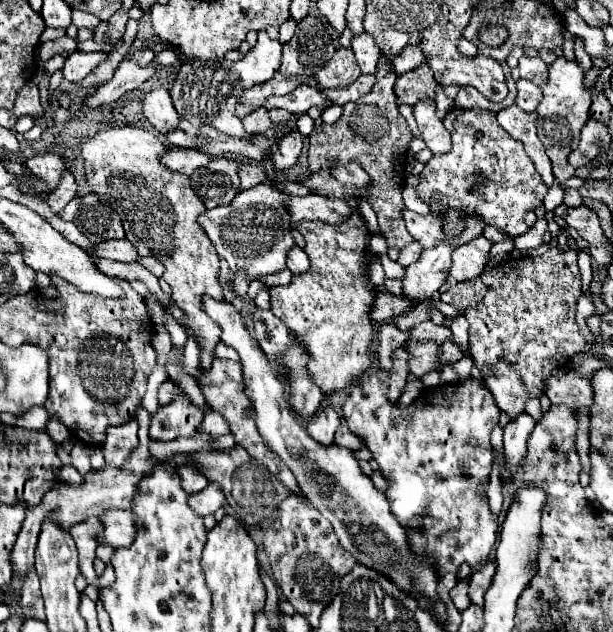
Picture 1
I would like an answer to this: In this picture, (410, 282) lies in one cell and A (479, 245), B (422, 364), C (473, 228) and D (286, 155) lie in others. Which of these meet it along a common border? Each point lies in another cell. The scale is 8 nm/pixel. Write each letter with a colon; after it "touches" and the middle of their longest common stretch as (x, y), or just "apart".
A: touches (451, 262)
B: apart
C: touches (453, 241)
D: apart

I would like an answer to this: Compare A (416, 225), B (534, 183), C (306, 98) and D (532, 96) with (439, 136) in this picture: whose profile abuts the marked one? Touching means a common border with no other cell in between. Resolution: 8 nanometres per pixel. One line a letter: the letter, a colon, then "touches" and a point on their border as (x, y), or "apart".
A: apart
B: touches (450, 139)
C: apart
D: apart

